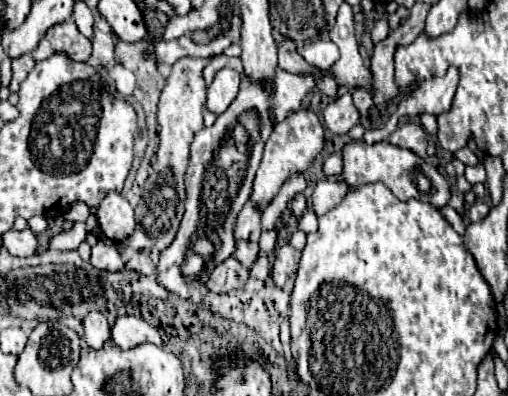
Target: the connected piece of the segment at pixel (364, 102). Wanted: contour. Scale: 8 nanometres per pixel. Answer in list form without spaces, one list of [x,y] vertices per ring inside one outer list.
[[[360,89],[360,91],[352,91],[352,97],[354,97],[354,103],[356,103],[358,111],[360,111],[360,117],[362,117],[362,119],[368,119],[368,117],[370,117],[370,111],[372,111],[372,107],[374,107],[372,95],[370,95],[368,91]]]

